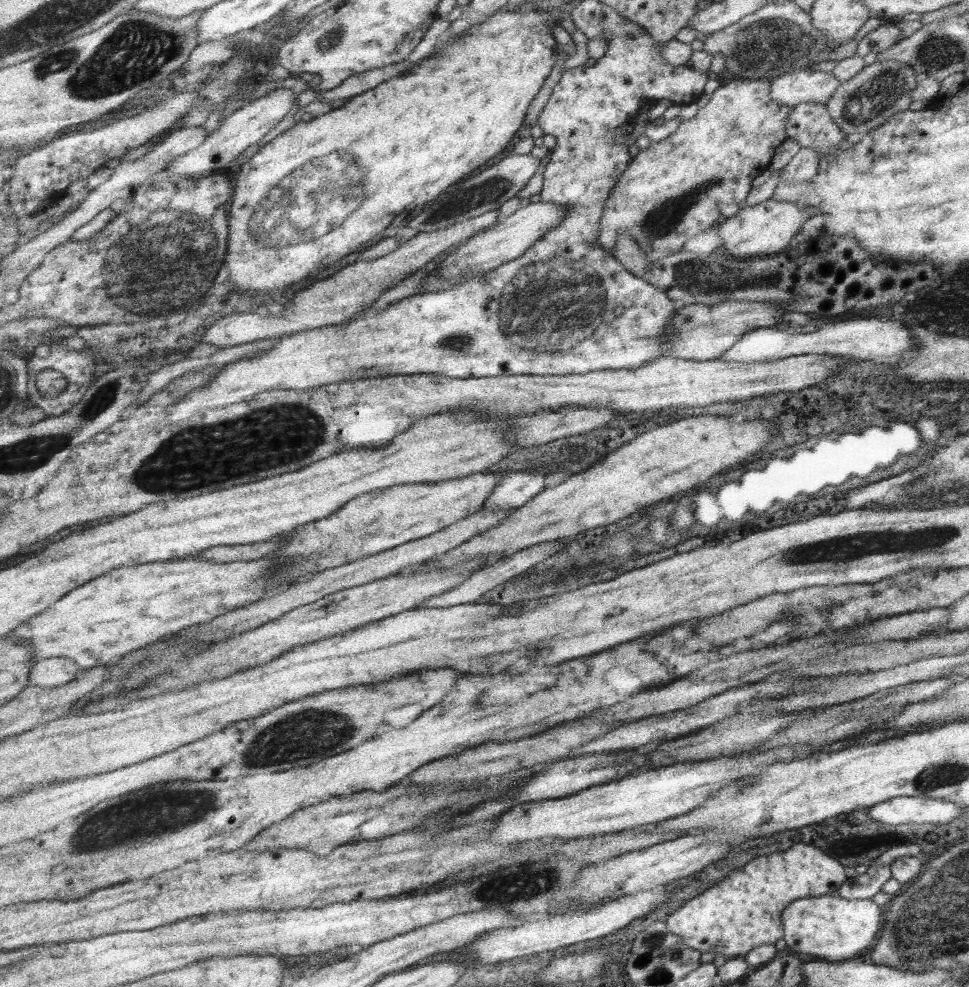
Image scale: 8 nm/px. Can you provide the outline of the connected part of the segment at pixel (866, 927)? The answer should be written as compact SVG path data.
M830 895L793 900L781 912L785 948L805 958L829 962L861 958L859 954L873 946L879 932L881 908L870 899L844 900Z

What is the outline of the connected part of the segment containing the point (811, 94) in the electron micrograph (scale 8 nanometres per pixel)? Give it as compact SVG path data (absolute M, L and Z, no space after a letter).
M800 66L787 74L777 74L771 78L769 98L787 107L801 102L825 103L839 83L830 72Z

